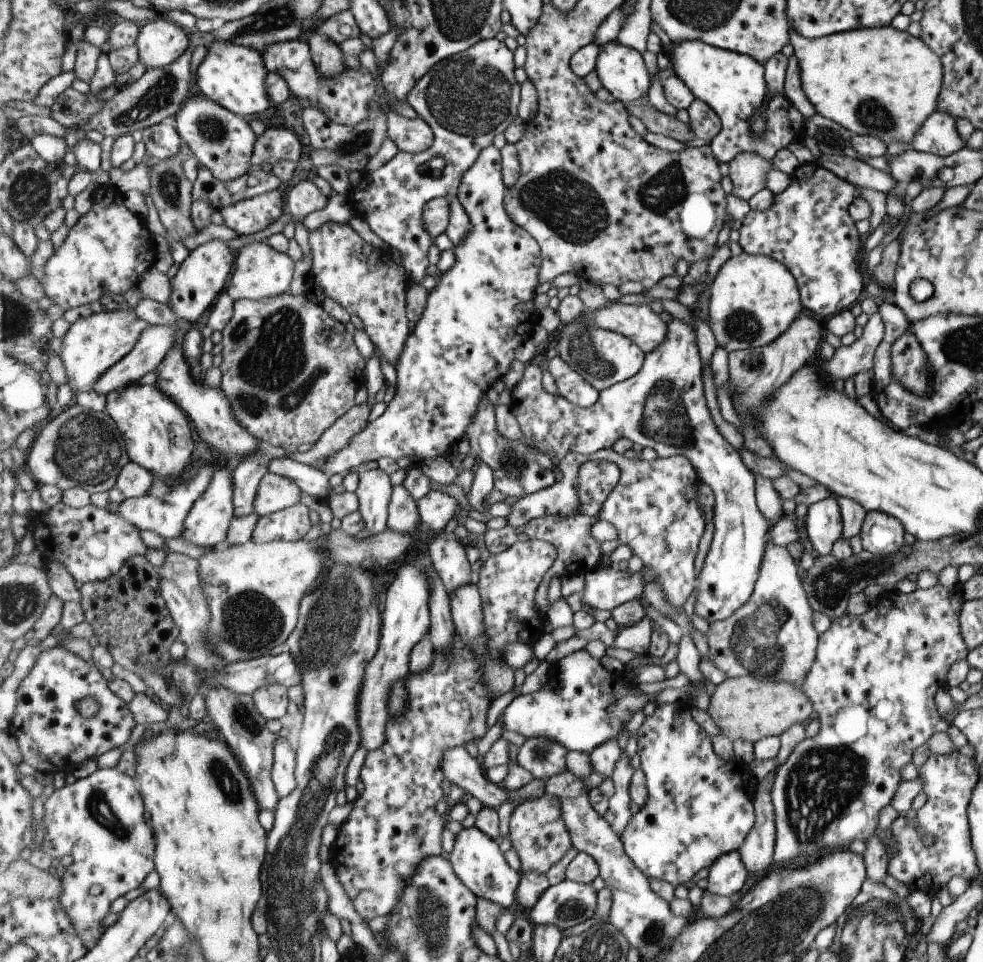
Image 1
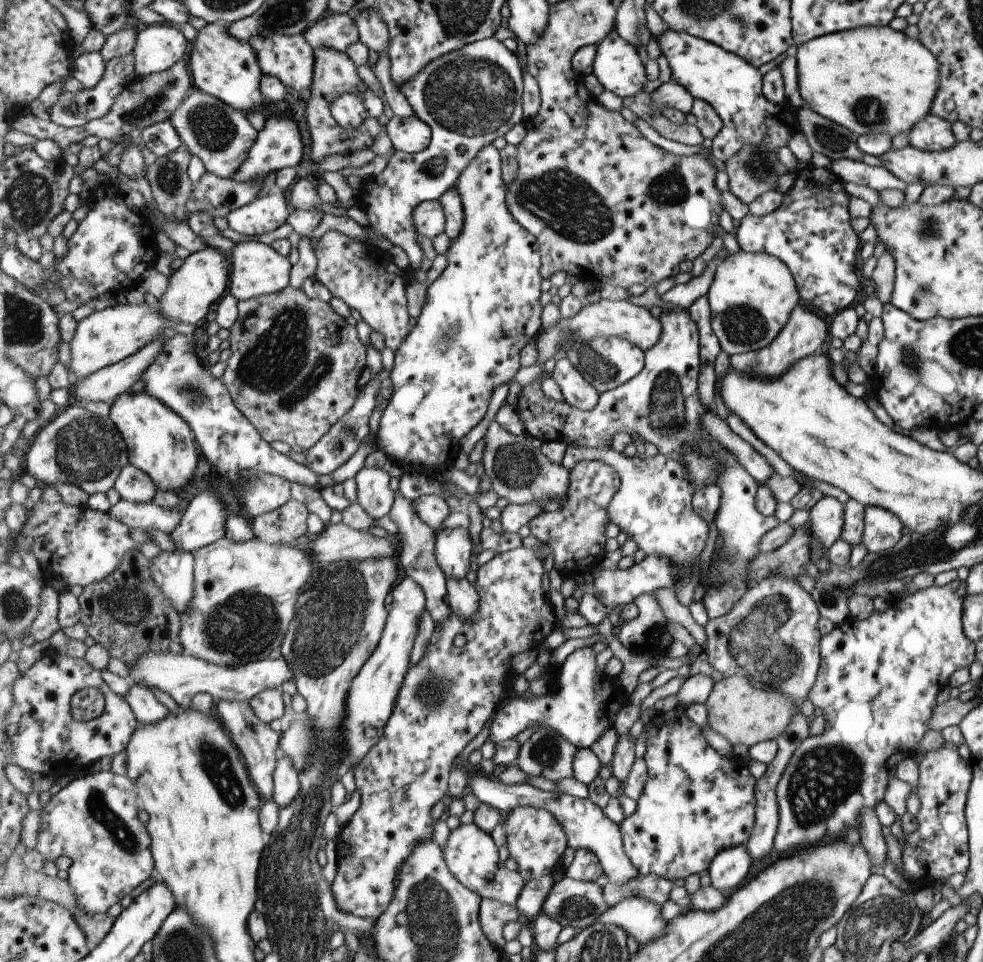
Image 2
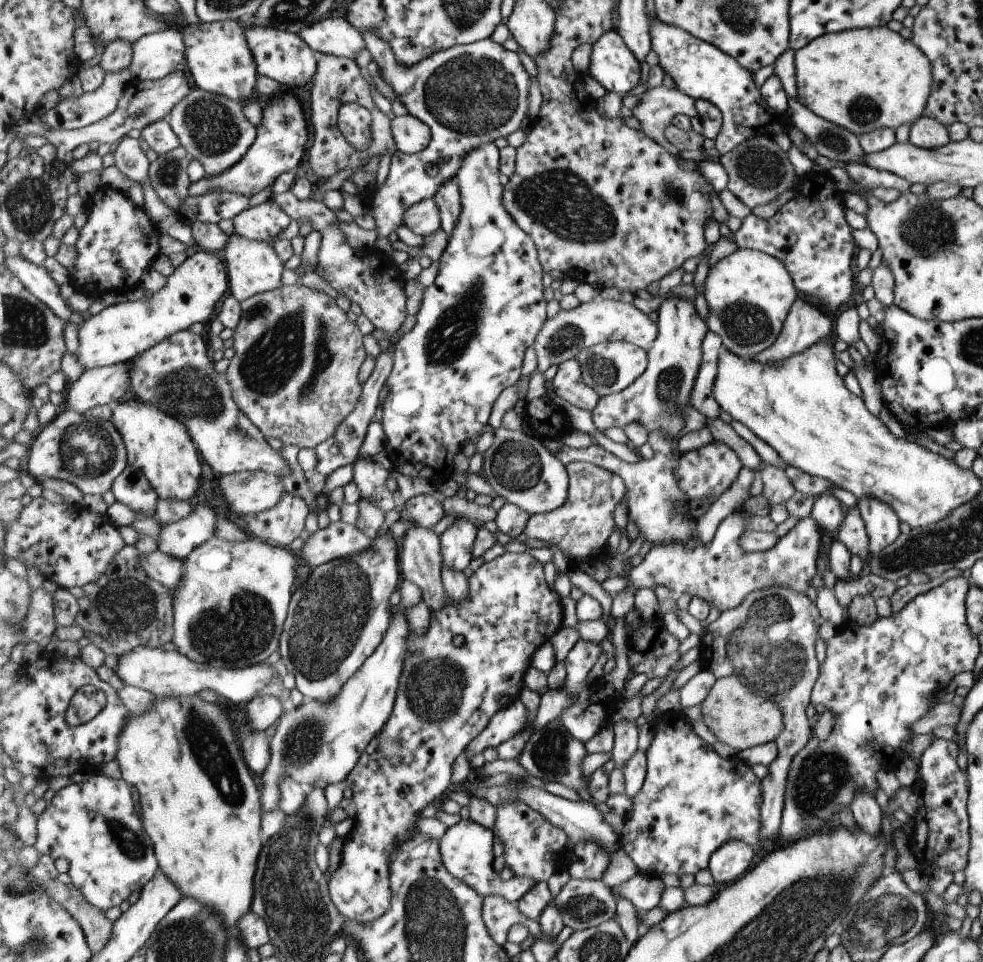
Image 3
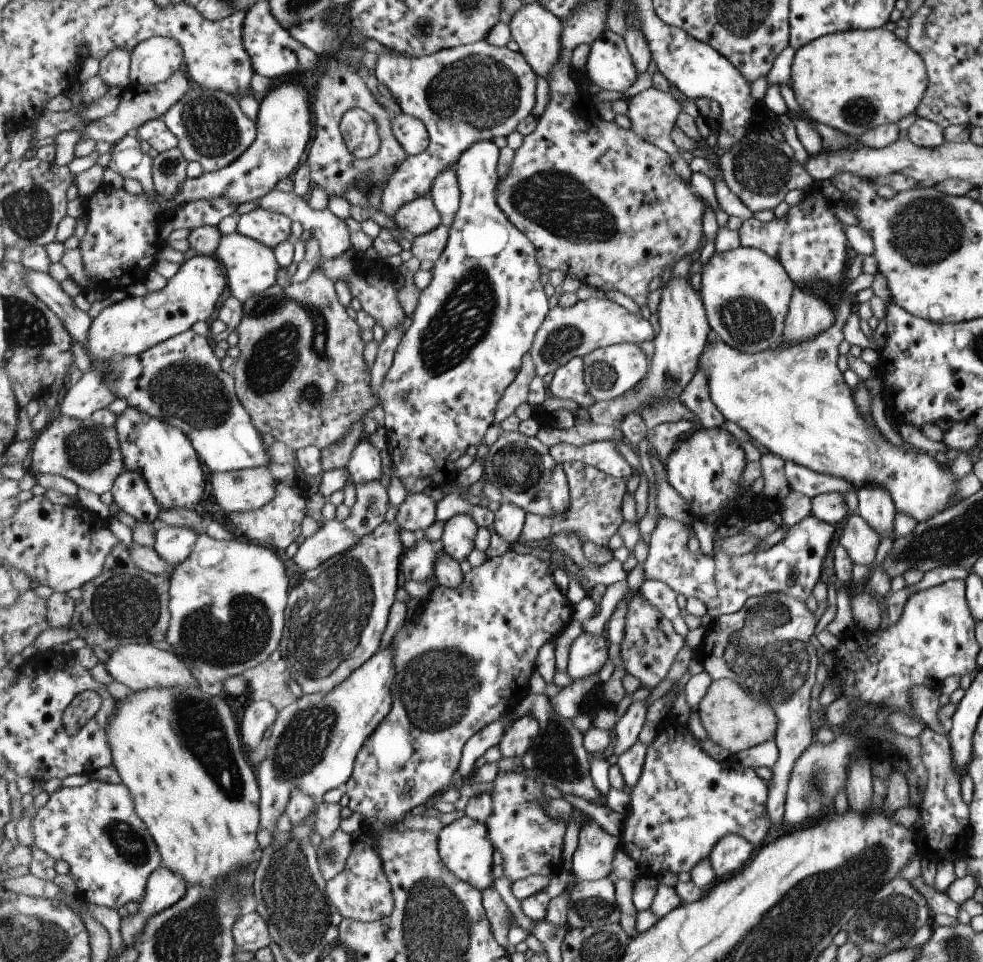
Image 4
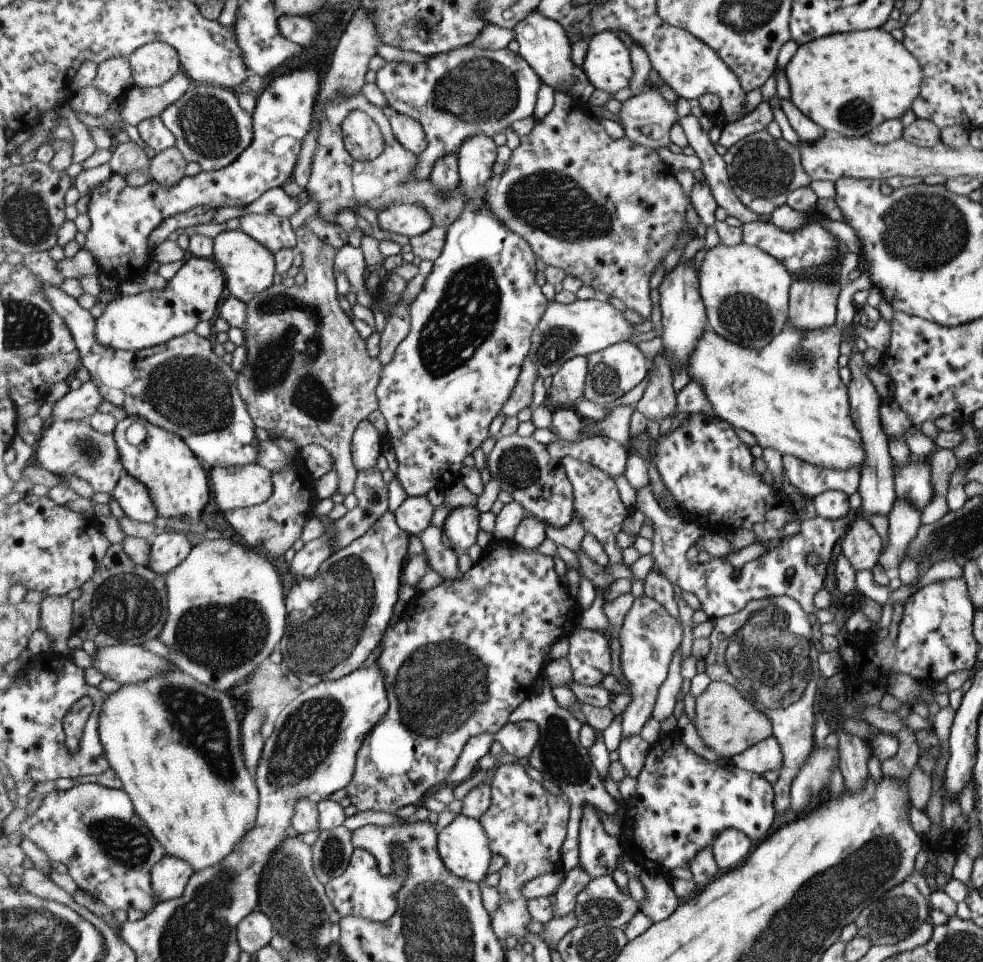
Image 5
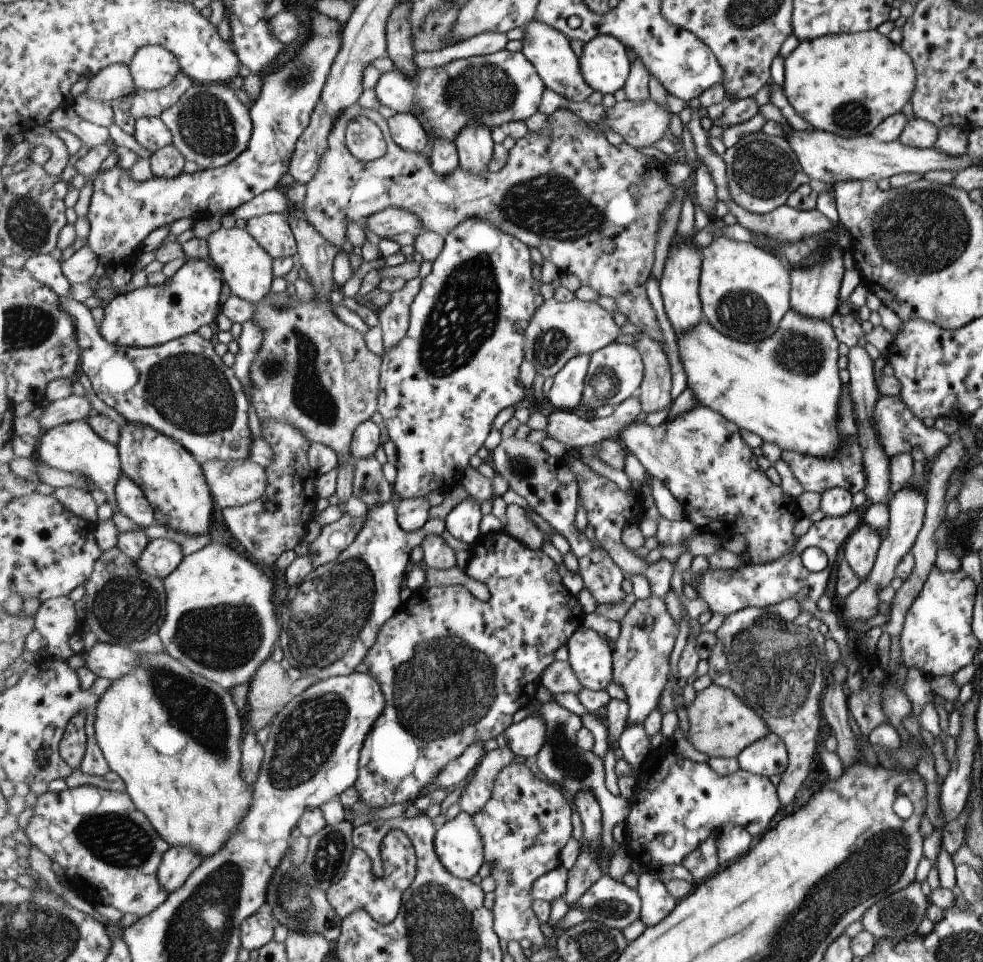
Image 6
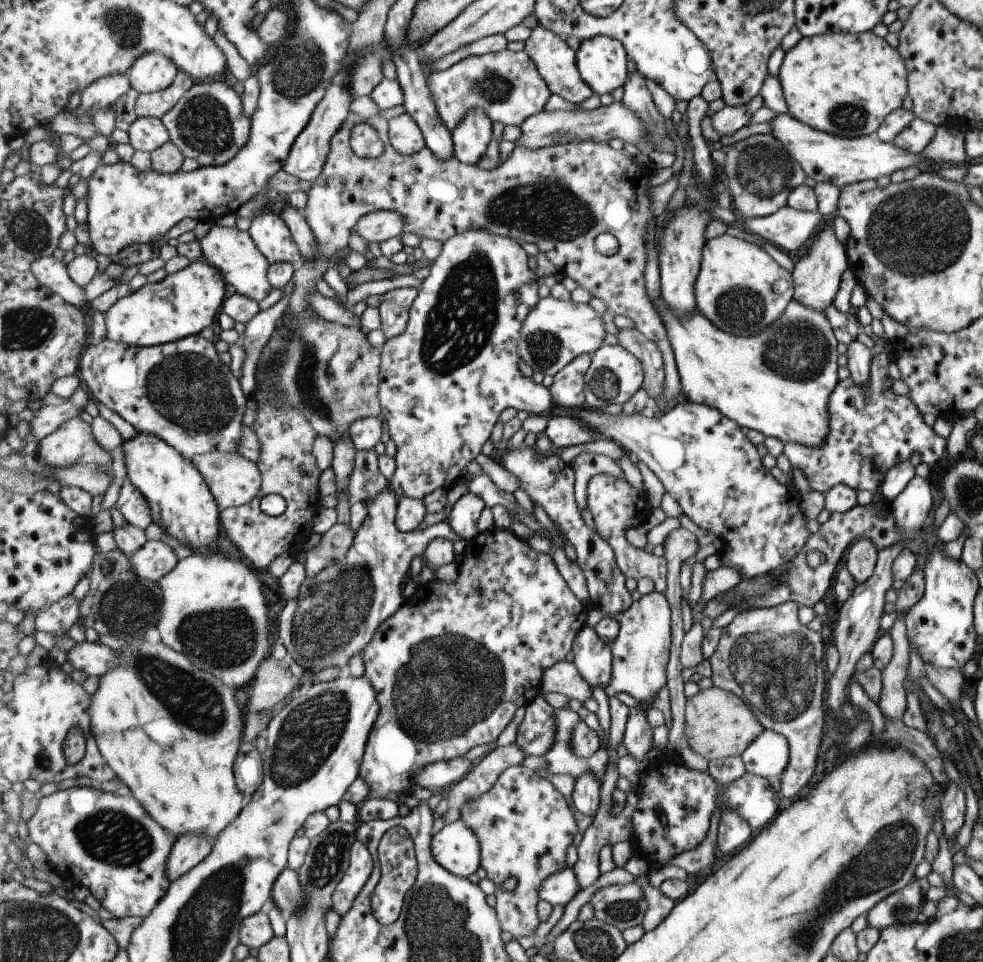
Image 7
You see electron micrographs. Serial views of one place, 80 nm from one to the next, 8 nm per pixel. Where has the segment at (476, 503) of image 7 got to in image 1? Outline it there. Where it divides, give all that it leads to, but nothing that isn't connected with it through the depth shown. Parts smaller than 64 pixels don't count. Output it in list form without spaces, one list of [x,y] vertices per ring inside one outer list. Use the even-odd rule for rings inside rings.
[[[450,528],[439,532],[426,545],[432,564],[438,570],[450,596],[471,584],[473,568],[467,558],[465,546]]]

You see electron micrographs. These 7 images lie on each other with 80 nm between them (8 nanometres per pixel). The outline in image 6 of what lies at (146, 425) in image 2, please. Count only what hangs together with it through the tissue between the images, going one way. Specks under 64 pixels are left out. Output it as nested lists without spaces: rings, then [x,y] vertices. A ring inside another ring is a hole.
[[[133,422],[120,426],[120,429],[118,450],[122,473],[143,488],[155,511],[156,521],[189,536],[209,534],[213,526],[215,499],[201,462],[179,440],[169,438],[155,428],[145,428],[141,440],[133,438]]]

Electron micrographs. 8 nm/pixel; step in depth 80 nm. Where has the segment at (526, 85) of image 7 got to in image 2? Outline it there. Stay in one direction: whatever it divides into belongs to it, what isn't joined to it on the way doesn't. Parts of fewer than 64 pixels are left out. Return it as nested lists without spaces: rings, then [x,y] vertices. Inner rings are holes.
[[[370,9],[361,12],[356,23],[360,30],[361,42],[378,54],[386,52],[389,57],[390,34],[387,23],[382,19],[382,16],[375,9]],[[486,38],[462,49],[432,60],[416,77],[405,81],[399,88],[415,109],[415,115],[432,126],[432,141],[428,149],[420,153],[406,153],[395,150],[386,167],[375,177],[364,180],[361,186],[363,197],[359,206],[366,212],[375,234],[400,246],[409,258],[413,268],[423,262],[424,250],[417,244],[419,234],[413,220],[414,210],[422,202],[440,199],[449,189],[457,186],[461,174],[480,153],[499,136],[506,134],[519,123],[526,123],[523,117],[523,72],[519,55],[505,48],[497,38]]]

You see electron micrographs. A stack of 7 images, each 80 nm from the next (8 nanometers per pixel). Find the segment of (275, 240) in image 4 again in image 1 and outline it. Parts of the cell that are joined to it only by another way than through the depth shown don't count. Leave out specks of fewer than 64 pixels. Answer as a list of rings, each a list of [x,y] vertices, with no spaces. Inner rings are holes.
[[[268,192],[224,208],[224,224],[240,235],[254,235],[268,229],[285,212],[283,193]]]

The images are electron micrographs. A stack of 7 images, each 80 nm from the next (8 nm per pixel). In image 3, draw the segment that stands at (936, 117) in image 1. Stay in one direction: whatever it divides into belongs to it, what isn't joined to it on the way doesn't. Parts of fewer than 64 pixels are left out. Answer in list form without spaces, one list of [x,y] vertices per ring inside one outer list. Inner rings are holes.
[[[919,116],[911,122],[908,141],[923,149],[936,149],[949,142],[946,126],[935,119]]]

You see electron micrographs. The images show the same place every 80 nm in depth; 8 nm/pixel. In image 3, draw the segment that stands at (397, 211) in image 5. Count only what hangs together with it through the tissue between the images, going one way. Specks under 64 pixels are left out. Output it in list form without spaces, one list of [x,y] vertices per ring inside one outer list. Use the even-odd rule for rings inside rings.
[[[425,199],[409,208],[404,224],[416,234],[429,236],[442,228],[441,213],[435,199]]]

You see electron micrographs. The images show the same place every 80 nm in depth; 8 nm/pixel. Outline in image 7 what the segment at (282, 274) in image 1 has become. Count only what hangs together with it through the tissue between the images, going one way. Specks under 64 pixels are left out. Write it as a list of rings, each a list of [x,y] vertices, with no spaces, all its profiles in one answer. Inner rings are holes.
[[[215,223],[200,242],[205,254],[204,260],[212,266],[217,266],[218,270],[225,274],[226,282],[235,288],[236,293],[259,302],[269,296],[269,292],[273,289],[272,283],[269,282],[269,270],[272,263],[257,246],[256,240],[252,238],[249,231],[219,226]]]

